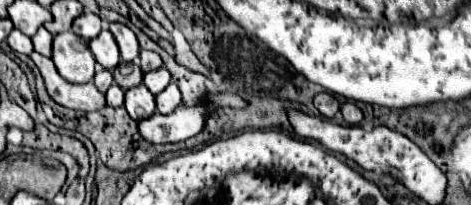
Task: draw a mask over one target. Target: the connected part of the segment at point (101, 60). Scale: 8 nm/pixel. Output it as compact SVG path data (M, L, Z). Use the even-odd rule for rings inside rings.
M103 29L95 39L91 39L89 47L91 47L91 53L95 55L95 61L103 69L113 71L119 65L119 61L121 61L119 47L117 47L117 43L115 43L115 39L113 39L109 29Z

